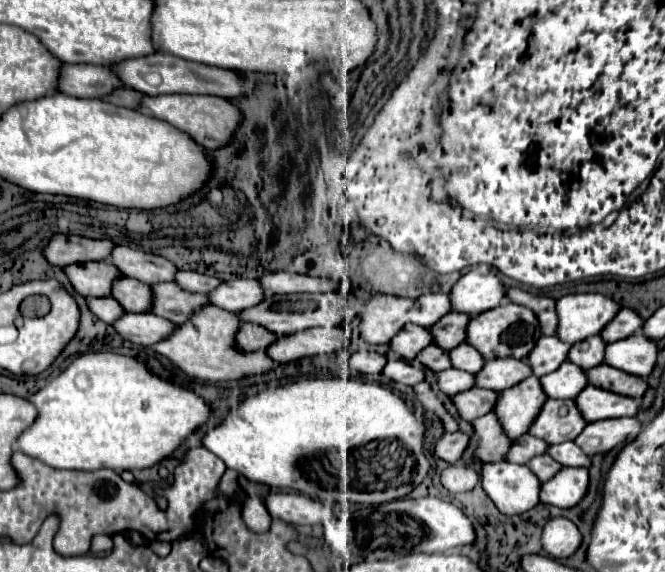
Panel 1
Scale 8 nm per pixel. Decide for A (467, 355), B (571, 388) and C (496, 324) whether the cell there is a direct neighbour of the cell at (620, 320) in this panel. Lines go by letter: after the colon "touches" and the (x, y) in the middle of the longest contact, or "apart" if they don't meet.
A: apart
B: apart
C: apart

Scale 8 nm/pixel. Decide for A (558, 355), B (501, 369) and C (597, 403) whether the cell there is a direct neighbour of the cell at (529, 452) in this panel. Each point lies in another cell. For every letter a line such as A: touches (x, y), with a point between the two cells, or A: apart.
A: apart
B: apart
C: apart

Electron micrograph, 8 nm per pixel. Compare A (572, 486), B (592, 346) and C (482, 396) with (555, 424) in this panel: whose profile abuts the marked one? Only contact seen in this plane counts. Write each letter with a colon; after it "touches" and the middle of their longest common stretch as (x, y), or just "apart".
A: apart
B: apart
C: apart

